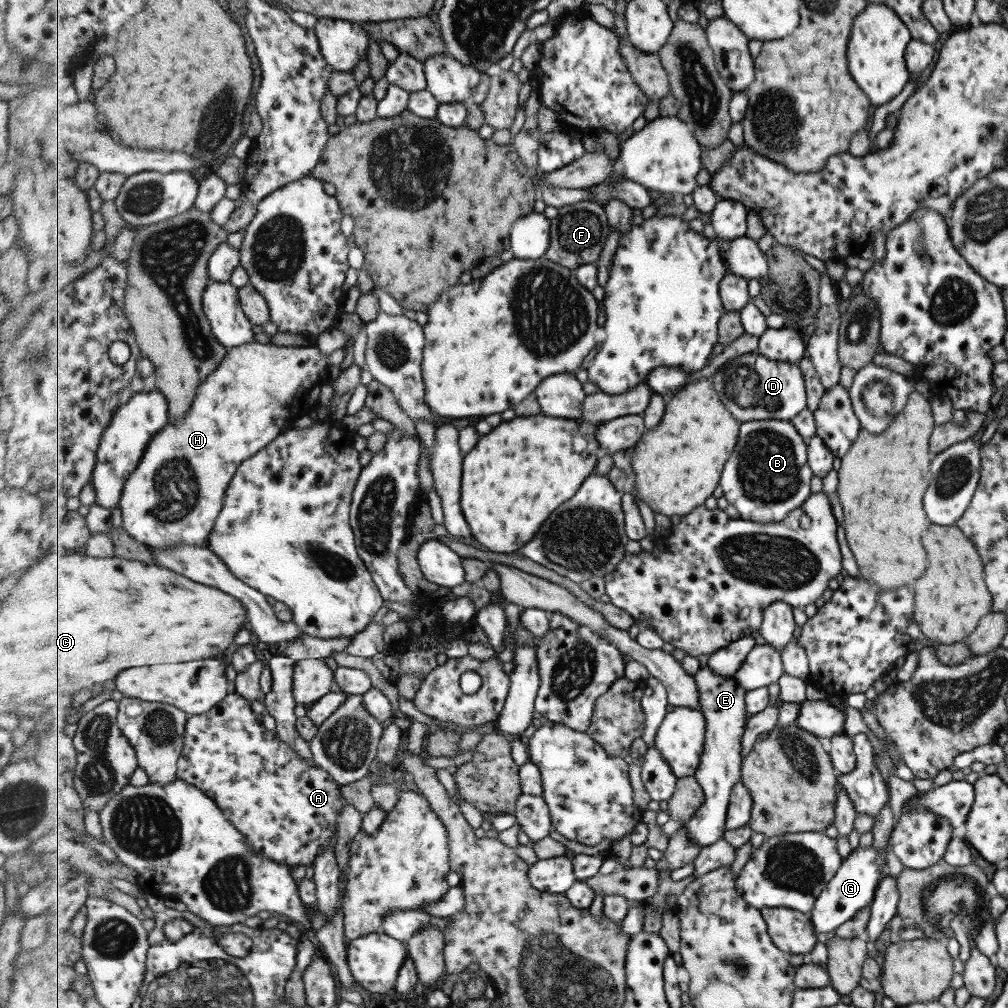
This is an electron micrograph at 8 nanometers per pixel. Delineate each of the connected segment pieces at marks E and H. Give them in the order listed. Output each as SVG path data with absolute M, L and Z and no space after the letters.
M707 665L702 667L694 677L697 679L699 693L701 693L701 712L706 714L707 721L706 749L698 772L694 775L703 786L706 801L684 826L689 832L691 842L702 849L724 838L731 795L735 785L742 780L742 760L745 756L742 753L742 741L749 721L746 704L748 690L743 688L743 684L739 682L736 675L732 675L731 678L719 676Z
M251 341L246 345L228 349L228 353L223 358L223 362L219 365L219 368L199 386L193 408L187 412L185 418L181 418L179 424L169 422L159 432L154 440L150 442L150 445L147 446L146 453L142 456L142 462L139 464L138 470L135 470L135 473L126 481L122 502L120 503L123 530L141 542L141 544L146 544L149 548L179 547L180 545L206 546L207 542L210 541L210 535L213 533L218 516L222 513L222 508L225 506L226 493L238 473L239 466L242 466L242 463L249 458L253 458L259 451L265 449L266 446L269 446L281 433L287 430L293 420L297 420L301 416L307 416L311 410L315 410L315 406L321 403L320 397L322 396L322 388L327 383L328 368L327 354L314 345L307 347L273 346L270 343L260 344L257 341Z

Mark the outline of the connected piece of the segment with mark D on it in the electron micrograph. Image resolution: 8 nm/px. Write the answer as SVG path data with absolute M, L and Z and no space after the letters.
M751 352L727 361L711 379L722 401L741 423L771 419L793 421L808 407L806 380L798 363L776 361Z

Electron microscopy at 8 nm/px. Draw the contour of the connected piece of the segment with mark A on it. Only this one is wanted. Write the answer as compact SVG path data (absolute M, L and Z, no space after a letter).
M236 691L230 692L213 710L189 717L186 746L178 762L178 778L214 798L259 854L290 867L314 864L329 844L338 841L339 814L349 804L333 775L317 764L309 765L309 761L305 761L305 757L299 755L287 741L283 741L277 731L267 734L267 728L255 716L251 700Z

